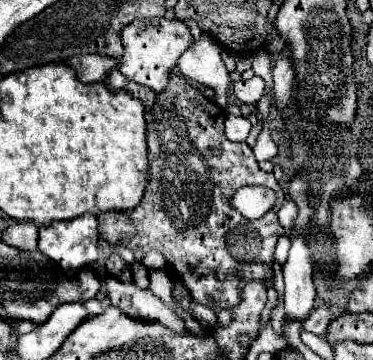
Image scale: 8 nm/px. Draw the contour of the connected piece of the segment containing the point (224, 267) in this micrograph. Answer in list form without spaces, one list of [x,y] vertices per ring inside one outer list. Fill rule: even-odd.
[[[170,73],[170,79],[168,79],[168,85],[164,91],[160,93],[148,93],[144,97],[144,105],[146,105],[146,123],[148,123],[148,153],[150,153],[150,185],[140,201],[140,205],[136,209],[132,209],[130,213],[102,213],[98,215],[98,231],[100,231],[100,239],[108,241],[110,245],[122,245],[122,247],[128,247],[134,251],[134,257],[136,261],[142,261],[146,257],[146,253],[150,249],[156,249],[164,255],[166,259],[166,265],[168,269],[186,285],[186,289],[190,291],[190,297],[196,301],[196,303],[202,303],[206,307],[210,307],[214,313],[218,313],[220,309],[232,309],[236,307],[240,301],[242,301],[242,287],[246,285],[246,281],[264,281],[266,283],[266,289],[270,287],[268,283],[272,281],[274,277],[274,271],[272,271],[272,265],[274,265],[274,249],[276,249],[276,241],[278,237],[286,235],[286,229],[278,223],[278,207],[284,203],[284,191],[282,187],[278,185],[278,181],[274,179],[274,173],[264,173],[260,167],[258,167],[258,161],[252,153],[252,149],[246,145],[246,143],[234,143],[230,139],[226,139],[224,135],[224,121],[226,121],[226,111],[220,109],[214,101],[206,99],[202,95],[200,89],[196,89],[194,85],[190,85],[184,77],[180,77],[178,73]],[[214,149],[220,149],[220,155],[214,155]],[[244,185],[264,185],[264,187],[270,187],[272,191],[276,191],[278,195],[278,201],[276,201],[276,207],[264,215],[262,219],[256,219],[256,221],[250,221],[246,217],[242,217],[236,209],[232,209],[230,205],[230,199],[234,195],[236,189],[244,187]]]

